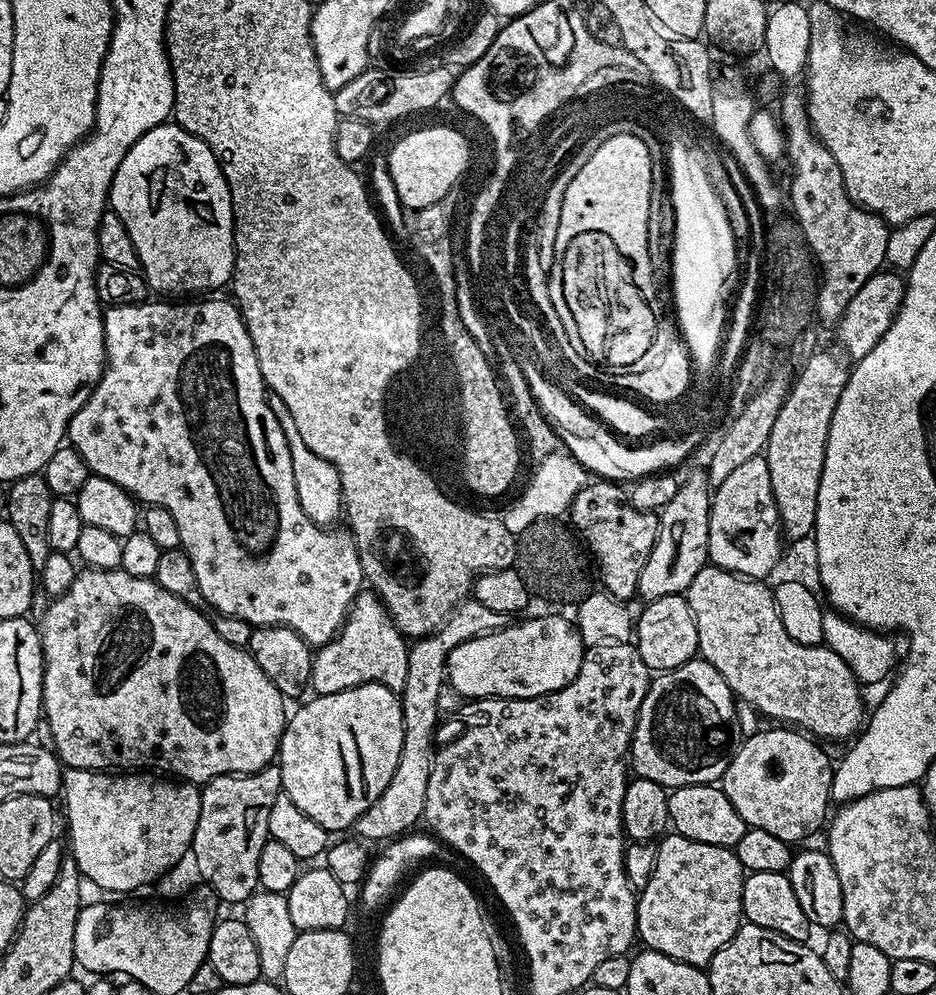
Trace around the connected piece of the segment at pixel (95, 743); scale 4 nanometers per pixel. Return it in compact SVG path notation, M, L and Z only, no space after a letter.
M89 568L77 571L70 590L55 597L52 604L38 620L40 645L44 651L44 706L43 719L48 720L50 741L61 765L68 768L91 768L93 770L155 770L181 781L203 786L215 776L245 776L269 767L277 759L280 750L280 736L284 732L286 711L285 693L270 678L266 678L262 666L250 655L247 648L230 646L218 634L211 619L199 608L190 606L182 598L162 590L155 579L134 578L118 568Z

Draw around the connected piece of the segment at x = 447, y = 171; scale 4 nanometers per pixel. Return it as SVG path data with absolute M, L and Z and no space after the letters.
M446 126L408 132L393 146L392 153L389 154L388 172L392 175L392 188L396 191L397 198L406 207L412 210L428 208L445 197L436 194L436 184L448 182L449 186L455 189L465 179L464 141L456 133L449 132Z

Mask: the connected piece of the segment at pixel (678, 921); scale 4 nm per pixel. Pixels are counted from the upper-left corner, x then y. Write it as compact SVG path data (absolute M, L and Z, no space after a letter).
M668 834L656 844L656 861L654 862L654 874L650 878L650 882L646 882L644 888L639 889L638 899L636 901L636 935L639 943L645 949L661 952L670 958L674 958L678 962L686 962L695 968L707 969L708 964L714 958L714 954L718 954L718 950L722 950L722 946L726 946L726 942L730 942L730 938L734 938L734 934L741 926L744 920L744 911L742 910L742 886L745 878L744 867L742 862L738 862L735 851L731 848L723 848L722 846L710 846L706 842L694 842L685 836L677 836Z

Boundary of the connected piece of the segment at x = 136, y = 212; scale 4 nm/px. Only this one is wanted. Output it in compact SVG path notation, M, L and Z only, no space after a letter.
M175 122L159 124L158 126L154 126L154 130L142 134L142 138L138 138L138 142L134 142L134 146L128 148L127 154L122 158L122 162L114 174L112 188L108 191L108 204L111 211L115 212L116 216L126 226L126 234L130 234L130 242L134 242L134 250L140 259L139 271L153 293L165 292L168 295L165 297L168 298L184 298L187 297L184 296L187 292L208 294L211 293L208 292L211 288L220 288L223 284L225 287L231 281L232 267L234 266L234 258L236 257L234 234L232 233L232 199L230 198L228 183L220 169L220 164L214 158L210 146L206 146L206 142L200 136L190 134Z

